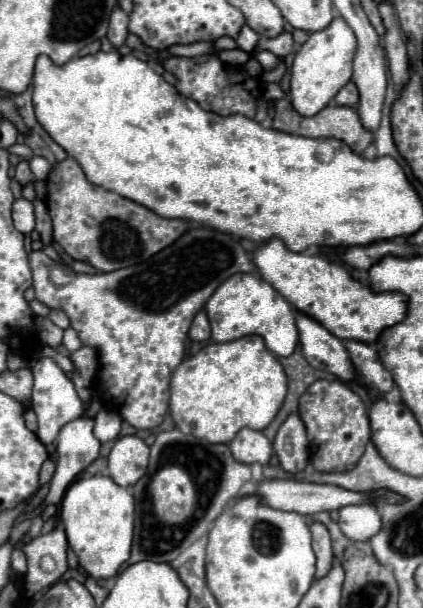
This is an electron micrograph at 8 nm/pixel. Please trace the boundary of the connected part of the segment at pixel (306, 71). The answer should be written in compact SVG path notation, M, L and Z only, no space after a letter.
M334 17L326 29L316 31L308 37L308 41L300 47L300 51L294 57L290 79L290 99L300 115L312 117L318 111L322 111L334 99L334 95L350 81L354 53L356 37L342 17Z

